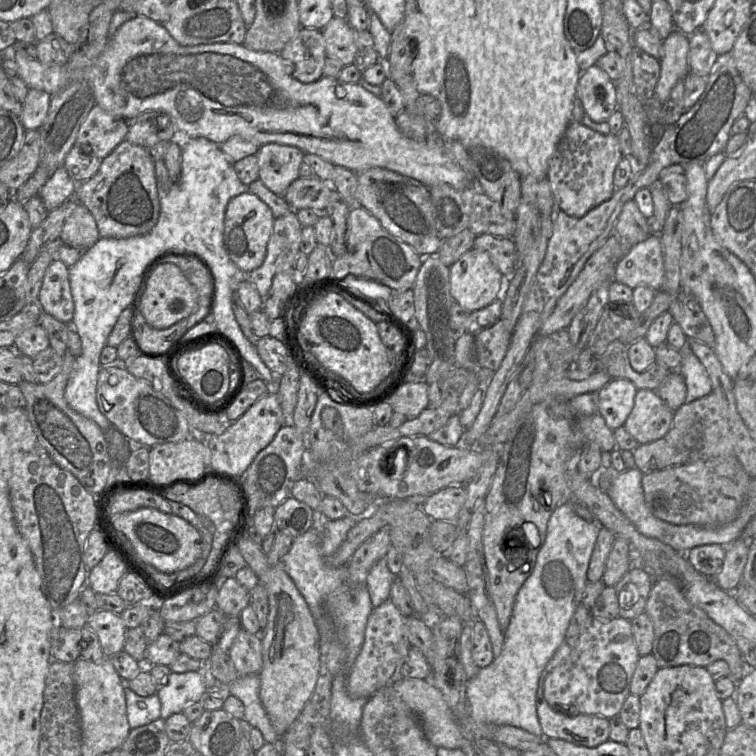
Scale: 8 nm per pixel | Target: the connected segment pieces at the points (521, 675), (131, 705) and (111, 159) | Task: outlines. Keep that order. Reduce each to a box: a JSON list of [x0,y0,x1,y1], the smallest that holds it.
[[467,501,601,737],[125,685,161,729],[75,141,160,239]]

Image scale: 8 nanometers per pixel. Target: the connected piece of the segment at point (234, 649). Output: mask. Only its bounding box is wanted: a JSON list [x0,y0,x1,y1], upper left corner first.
[229,629,263,676]

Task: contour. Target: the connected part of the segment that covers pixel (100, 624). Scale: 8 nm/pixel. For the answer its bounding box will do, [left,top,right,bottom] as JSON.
[87,610,128,657]

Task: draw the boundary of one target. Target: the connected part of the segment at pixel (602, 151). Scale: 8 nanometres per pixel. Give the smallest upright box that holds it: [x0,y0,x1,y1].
[547,121,622,218]

